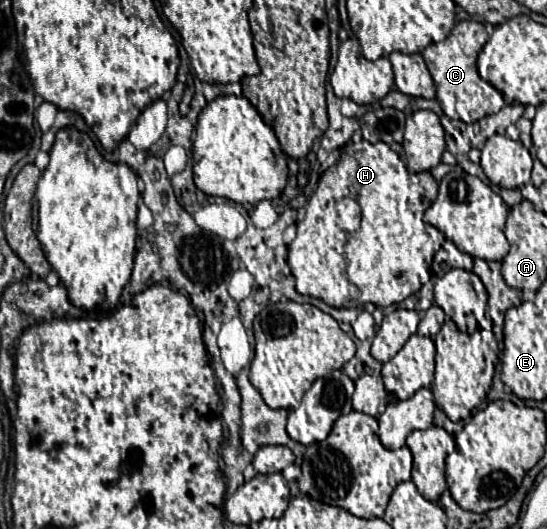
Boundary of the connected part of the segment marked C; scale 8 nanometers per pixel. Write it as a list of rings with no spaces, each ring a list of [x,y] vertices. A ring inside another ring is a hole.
[[[459,21],[451,29],[445,41],[425,47],[425,51],[421,53],[435,81],[436,99],[441,103],[441,109],[445,111],[445,115],[451,119],[473,123],[487,115],[497,113],[505,106],[501,93],[477,73],[477,55],[483,49],[485,41],[487,41],[487,31],[483,23]],[[451,97],[453,97],[453,103],[451,103]]]

